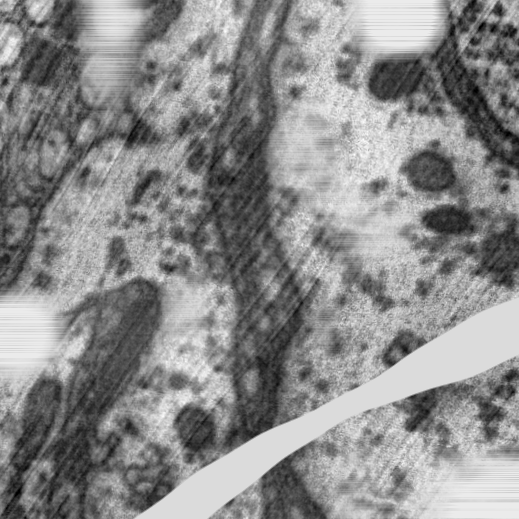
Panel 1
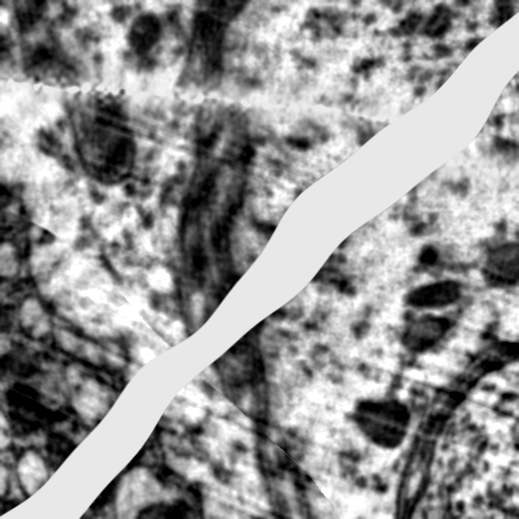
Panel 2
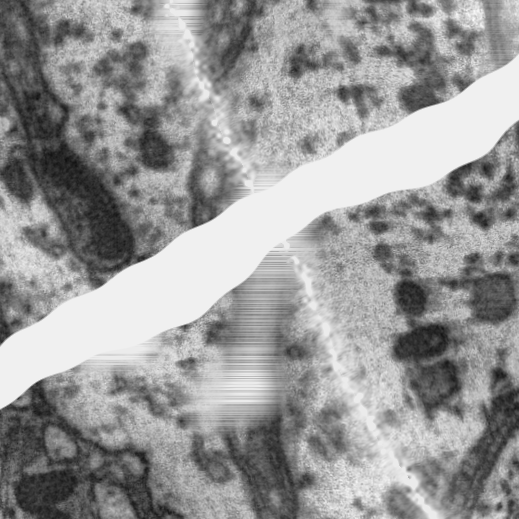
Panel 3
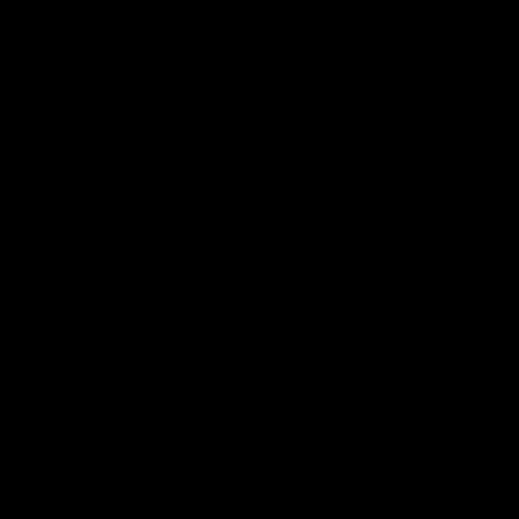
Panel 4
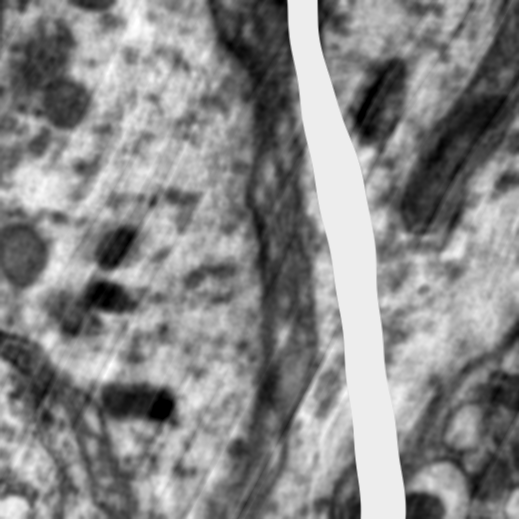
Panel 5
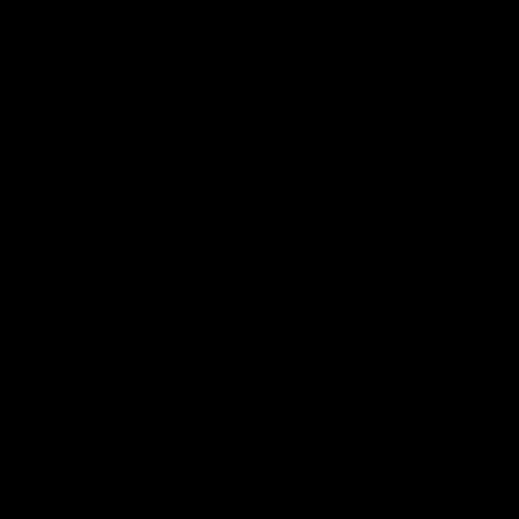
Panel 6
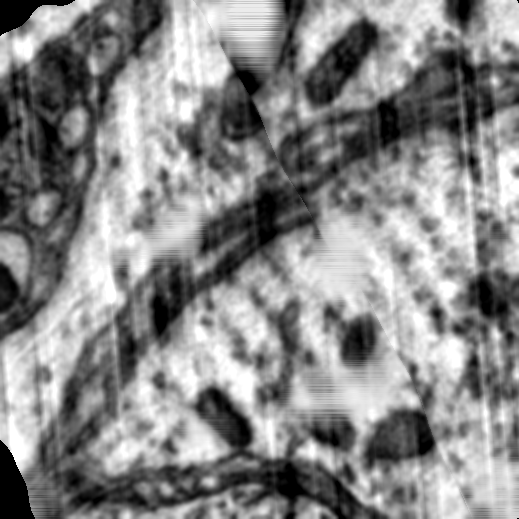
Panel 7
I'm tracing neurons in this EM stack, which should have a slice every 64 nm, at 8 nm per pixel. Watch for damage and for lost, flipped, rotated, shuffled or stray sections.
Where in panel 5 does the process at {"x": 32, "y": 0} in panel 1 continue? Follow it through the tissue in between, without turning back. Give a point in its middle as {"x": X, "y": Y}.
{"x": 518, "y": 508}

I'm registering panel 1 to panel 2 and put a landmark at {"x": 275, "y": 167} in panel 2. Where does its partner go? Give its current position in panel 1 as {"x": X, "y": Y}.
{"x": 320, "y": 310}

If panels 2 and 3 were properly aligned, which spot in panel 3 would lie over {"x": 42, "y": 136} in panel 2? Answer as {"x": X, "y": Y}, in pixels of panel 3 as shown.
{"x": 28, "y": 233}

